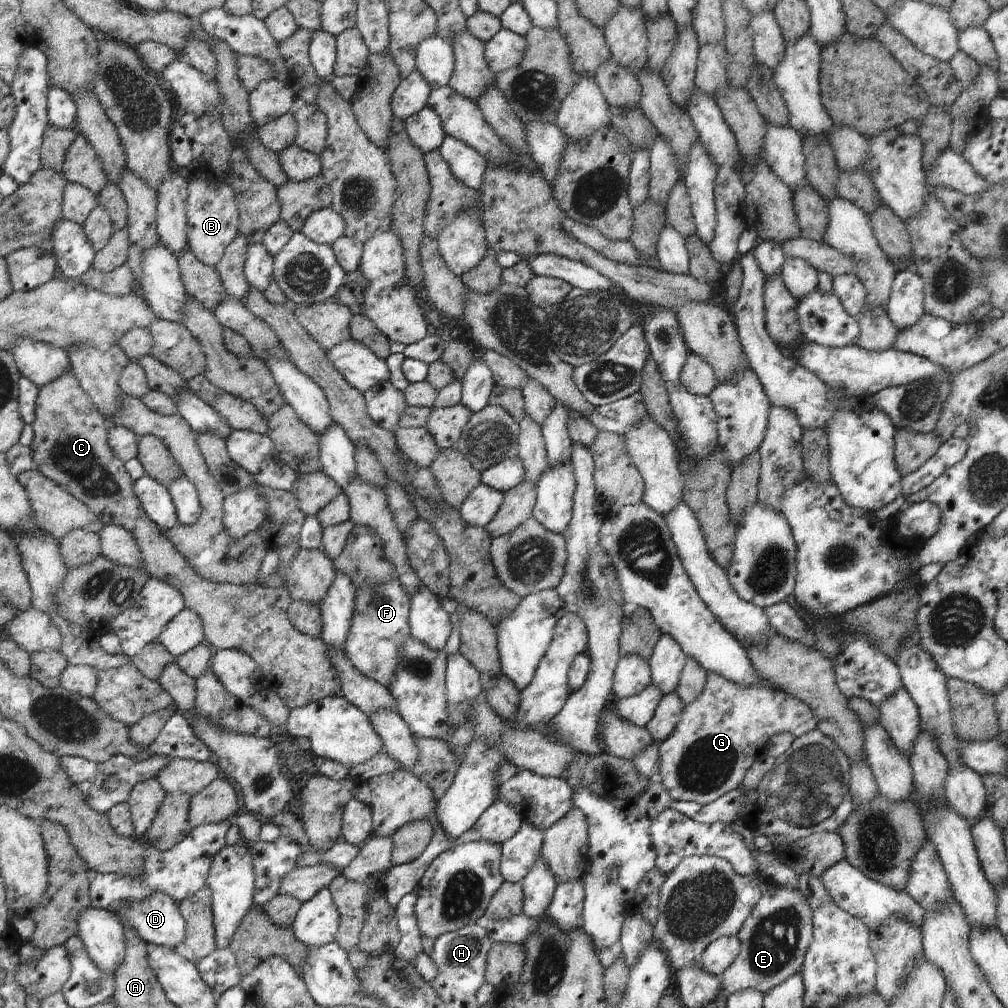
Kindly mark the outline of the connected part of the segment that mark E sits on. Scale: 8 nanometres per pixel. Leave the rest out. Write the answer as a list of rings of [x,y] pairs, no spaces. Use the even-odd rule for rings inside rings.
[[[774,883],[762,894],[750,916],[742,924],[737,937],[741,942],[740,952],[720,976],[723,992],[732,994],[744,989],[758,989],[766,994],[801,970],[813,939],[810,905],[798,888],[789,889]]]

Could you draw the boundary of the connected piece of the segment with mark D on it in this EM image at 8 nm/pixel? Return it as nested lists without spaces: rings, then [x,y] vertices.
[[[156,891],[138,902],[134,900],[117,901],[111,906],[110,912],[114,913],[122,923],[123,929],[132,929],[138,938],[155,945],[172,947],[191,959],[193,953],[185,947],[183,940],[186,934],[185,920],[179,911],[179,905],[172,900],[164,891]]]

